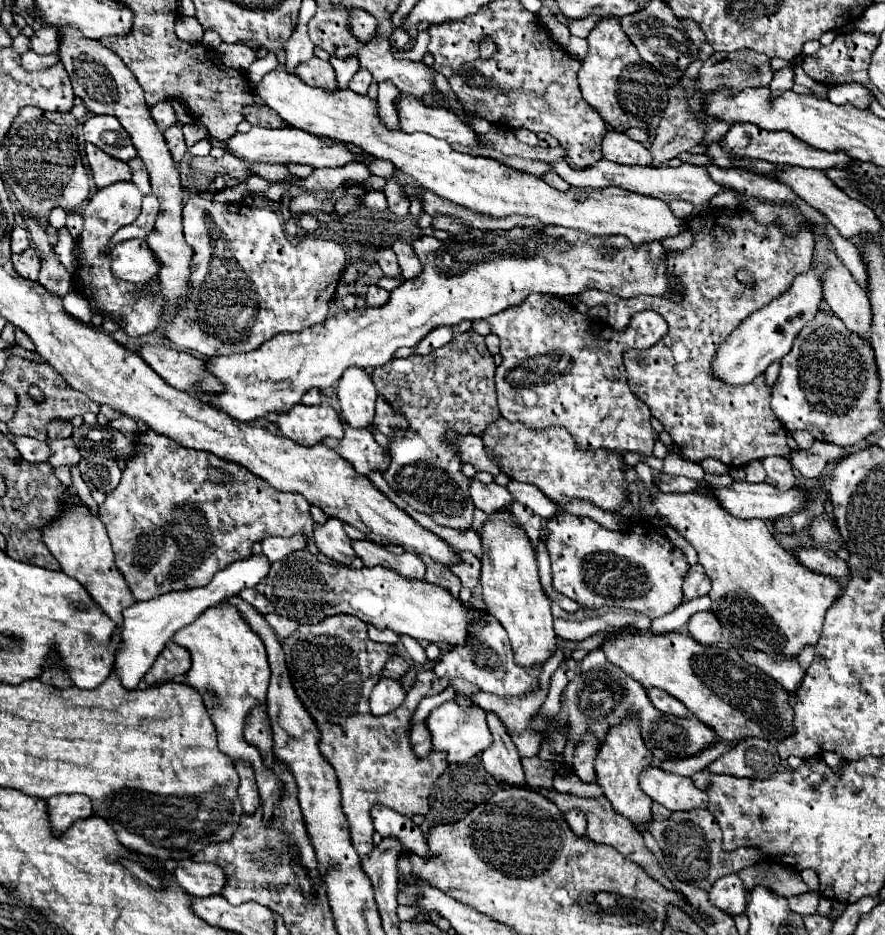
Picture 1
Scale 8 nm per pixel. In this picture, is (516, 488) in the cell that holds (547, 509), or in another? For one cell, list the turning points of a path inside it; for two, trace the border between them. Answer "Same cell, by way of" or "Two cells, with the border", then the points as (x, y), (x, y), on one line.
Same cell, by way of (533, 493)

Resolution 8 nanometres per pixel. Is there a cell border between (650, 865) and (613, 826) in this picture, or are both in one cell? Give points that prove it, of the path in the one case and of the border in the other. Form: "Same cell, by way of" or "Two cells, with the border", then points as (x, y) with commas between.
Same cell, by way of (631, 839)

